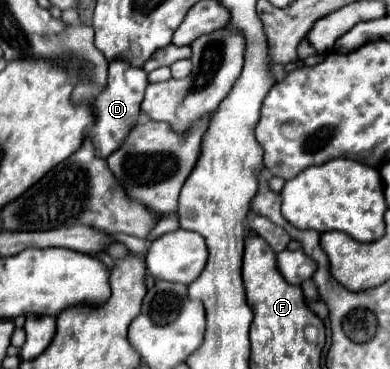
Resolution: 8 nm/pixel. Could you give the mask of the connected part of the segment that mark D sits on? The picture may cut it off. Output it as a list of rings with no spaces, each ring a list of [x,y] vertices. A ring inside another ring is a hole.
[[[115,58],[109,62],[109,84],[107,84],[105,92],[101,92],[101,96],[97,98],[97,122],[95,122],[93,130],[89,132],[89,136],[95,144],[97,156],[107,158],[111,152],[121,148],[131,126],[139,120],[145,88],[147,88],[147,74],[143,68],[131,66],[125,58]]]

